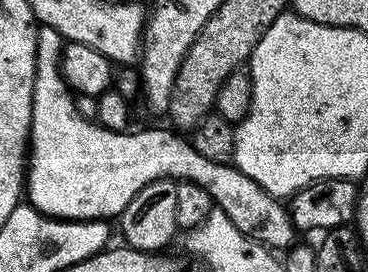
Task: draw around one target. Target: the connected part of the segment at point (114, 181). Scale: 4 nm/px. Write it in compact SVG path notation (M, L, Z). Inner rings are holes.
M42 26L36 36L36 60L38 66L34 69L34 87L32 88L32 120L30 121L30 137L28 139L28 169L24 174L24 190L28 195L29 205L35 210L39 210L42 214L48 215L49 218L65 218L71 222L93 222L95 220L114 220L121 215L124 208L128 208L128 204L132 200L132 196L136 196L136 192L140 192L140 188L144 188L148 184L152 184L158 178L168 178L171 180L181 180L191 182L192 184L200 184L200 188L204 188L204 192L208 192L208 196L212 196L215 207L224 212L224 216L228 216L228 220L232 220L232 224L236 224L239 234L243 234L245 238L249 238L251 242L262 248L269 248L274 252L286 252L290 250L296 242L296 231L294 222L290 218L287 207L283 205L279 199L272 197L264 188L260 188L260 184L256 184L256 180L252 180L248 176L244 176L244 172L240 172L237 166L233 164L216 164L216 160L208 160L204 156L200 156L200 152L196 152L193 141L189 137L183 136L181 133L170 130L138 130L135 134L131 132L119 132L117 130L107 130L106 127L98 125L97 121L85 118L80 111L74 107L76 101L75 95L72 93L66 81L62 78L60 63L62 61L62 48L64 39L61 34L57 34L52 28Z

